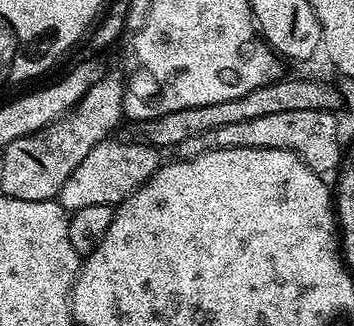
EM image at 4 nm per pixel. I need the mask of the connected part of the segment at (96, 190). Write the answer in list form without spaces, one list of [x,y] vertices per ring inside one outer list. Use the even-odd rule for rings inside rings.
[[[130,138],[115,139],[97,142],[97,146],[93,146],[77,165],[77,170],[65,178],[65,186],[61,186],[57,199],[68,213],[85,210],[85,206],[118,206],[159,169],[161,152],[154,144],[139,144]]]

